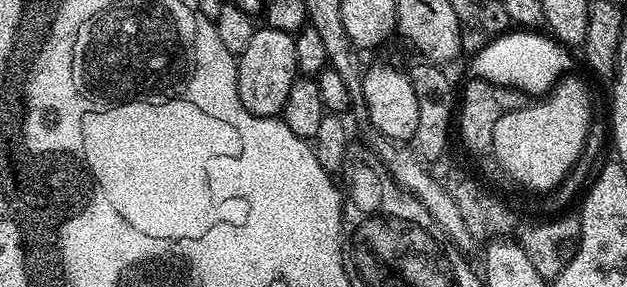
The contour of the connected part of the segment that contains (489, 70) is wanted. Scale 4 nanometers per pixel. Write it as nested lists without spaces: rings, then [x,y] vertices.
[[[516,29],[495,36],[488,43],[472,63],[472,75],[479,80],[510,86],[526,95],[540,97],[571,70],[571,52],[555,38],[538,31]]]

